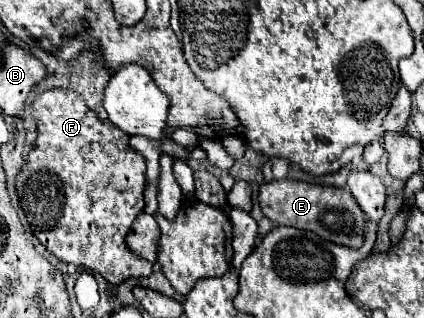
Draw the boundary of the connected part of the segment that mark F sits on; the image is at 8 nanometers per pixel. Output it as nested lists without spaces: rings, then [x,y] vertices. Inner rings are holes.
[[[46,91],[34,101],[32,109],[34,119],[38,121],[38,139],[34,149],[30,151],[28,163],[16,177],[16,189],[18,201],[36,237],[52,253],[56,253],[60,261],[66,261],[74,267],[98,271],[108,283],[118,285],[130,277],[148,277],[152,273],[152,263],[130,251],[130,247],[126,245],[130,227],[136,215],[144,209],[142,191],[146,159],[130,147],[128,135],[124,135],[110,121],[100,121],[96,113],[86,107],[84,99],[80,99],[80,95],[76,95],[74,91]]]

